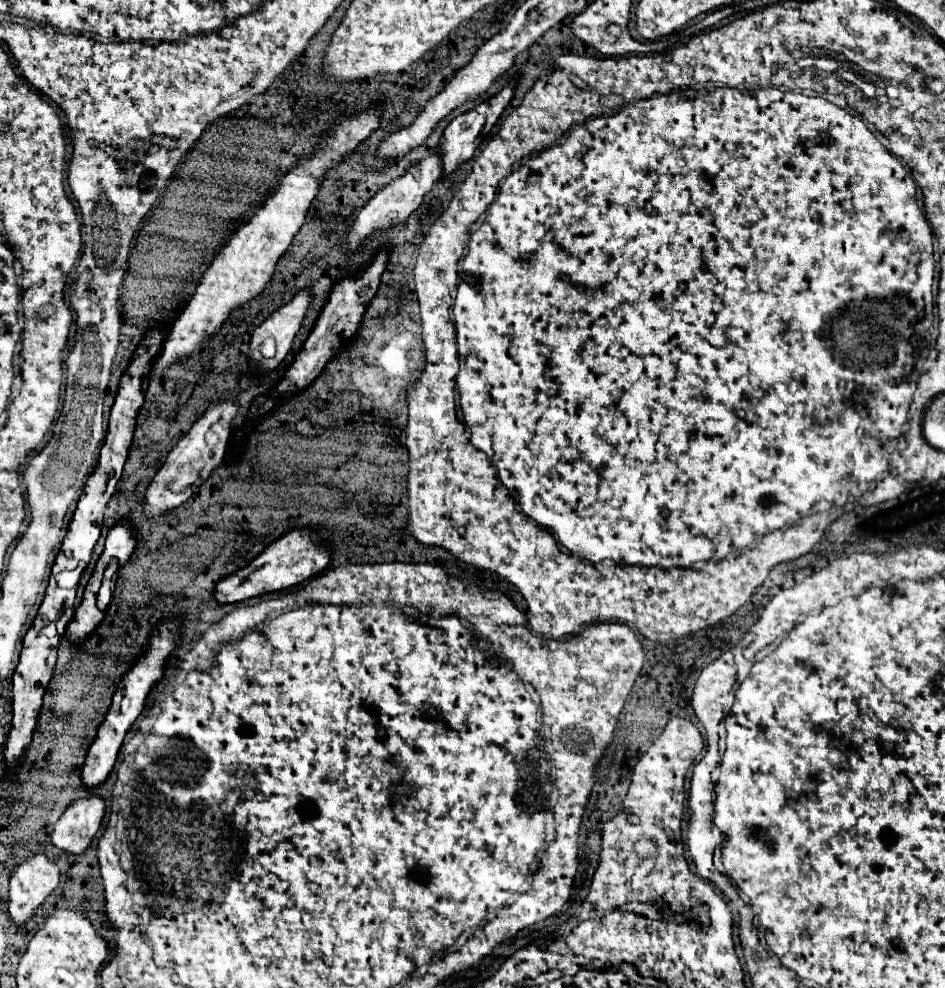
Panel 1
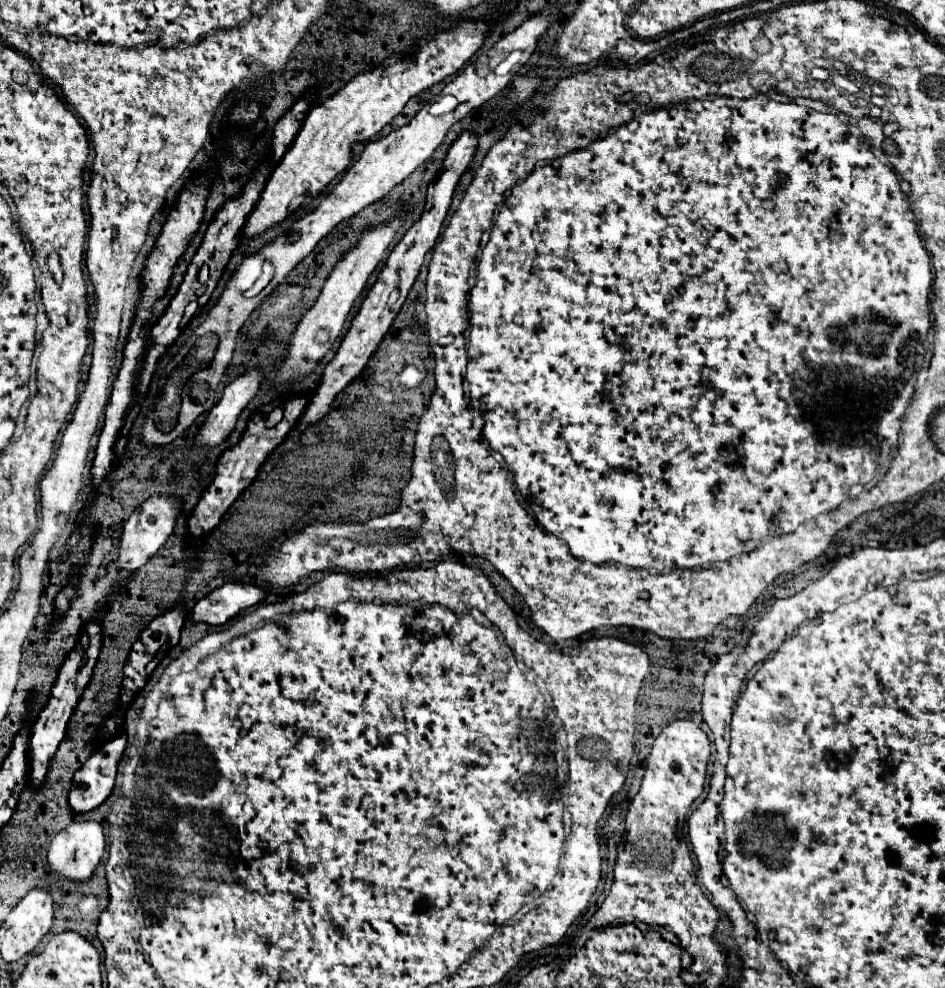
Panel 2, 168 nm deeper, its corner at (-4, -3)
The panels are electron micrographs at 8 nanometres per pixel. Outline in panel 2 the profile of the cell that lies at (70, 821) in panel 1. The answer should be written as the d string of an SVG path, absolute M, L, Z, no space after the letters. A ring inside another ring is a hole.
M85 820L85 822L71 822L65 830L61 830L53 838L47 858L51 868L57 870L61 878L83 882L93 874L95 866L101 862L103 852L105 852L105 836L101 824L97 820Z

